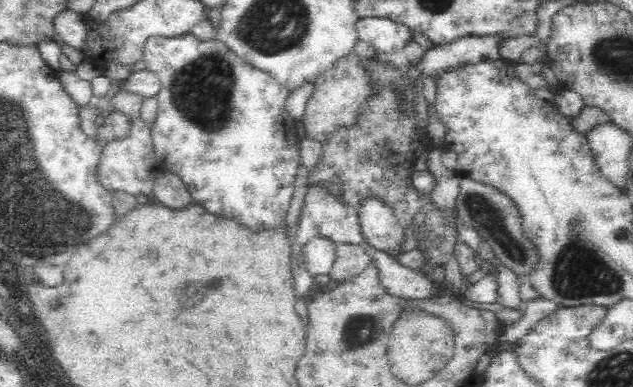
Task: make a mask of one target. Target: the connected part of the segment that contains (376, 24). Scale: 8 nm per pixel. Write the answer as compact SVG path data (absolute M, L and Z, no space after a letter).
M383 16L359 18L357 34L359 34L359 40L367 42L381 56L401 52L415 40L413 32L407 24L399 24L391 18L383 18Z

